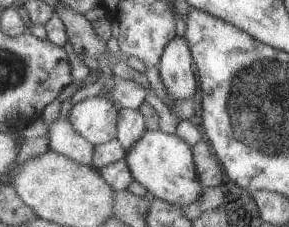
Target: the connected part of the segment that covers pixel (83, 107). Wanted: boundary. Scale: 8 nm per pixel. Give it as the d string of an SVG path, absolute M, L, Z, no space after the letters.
M93 96L73 105L70 123L95 147L119 137L119 110L106 97Z

